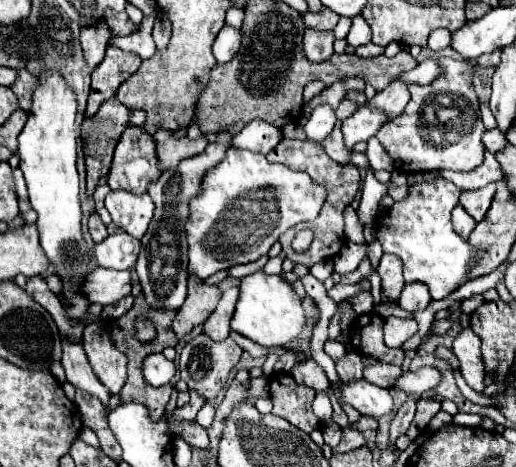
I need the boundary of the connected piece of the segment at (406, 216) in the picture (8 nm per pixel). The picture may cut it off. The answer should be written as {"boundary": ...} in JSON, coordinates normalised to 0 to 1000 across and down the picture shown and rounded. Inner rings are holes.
{"boundary":[[[860,381],[795,403],[795,420],[767,433],[752,463],[733,471],[733,518],[744,540],[767,544],[783,561],[787,604],[822,604],[841,642],[864,638],[911,600],[911,578],[930,561],[934,531],[911,522],[876,488],[874,456],[895,407]]]}

